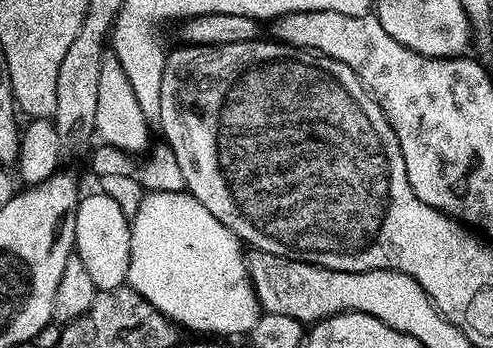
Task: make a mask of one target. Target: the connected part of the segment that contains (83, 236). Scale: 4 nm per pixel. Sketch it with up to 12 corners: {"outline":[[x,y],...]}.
{"outline":[[101,190],[75,214],[76,255],[103,292],[129,274],[131,217]]}

